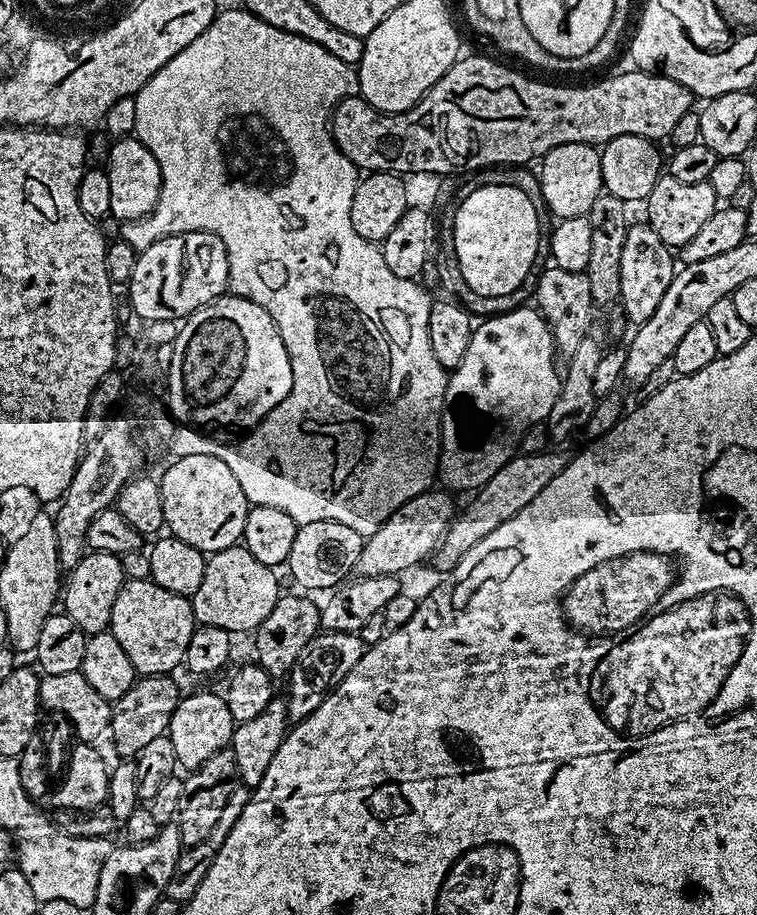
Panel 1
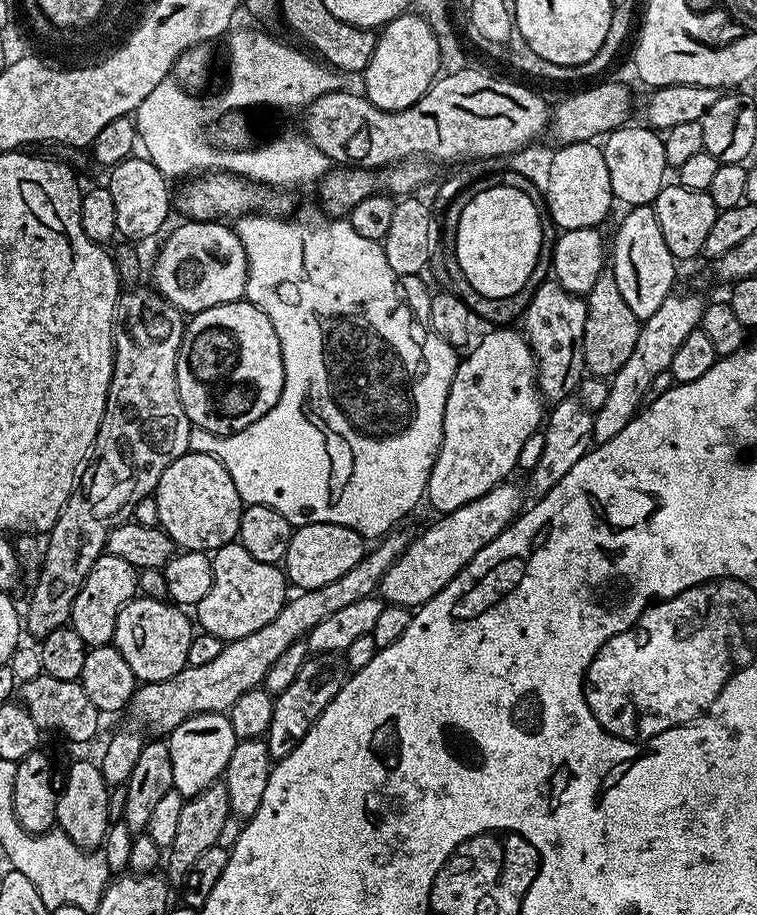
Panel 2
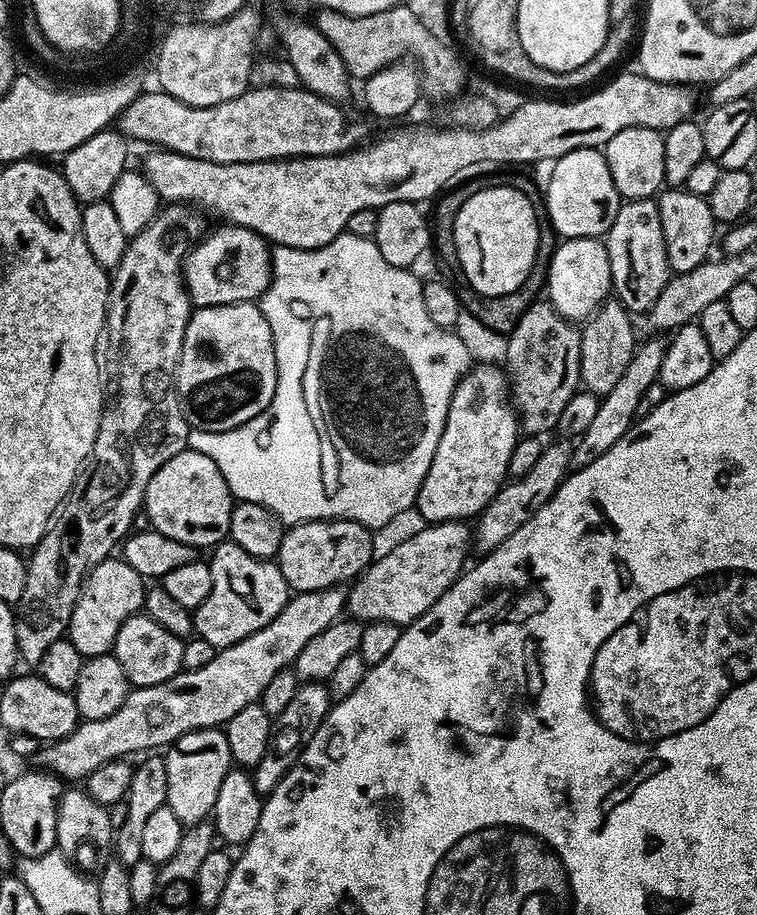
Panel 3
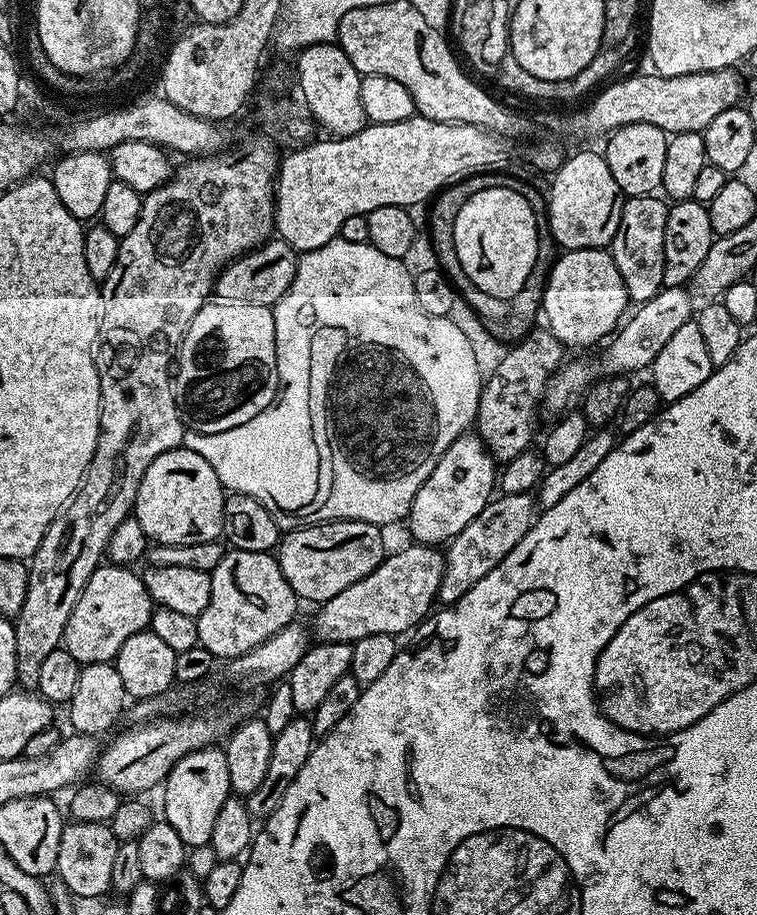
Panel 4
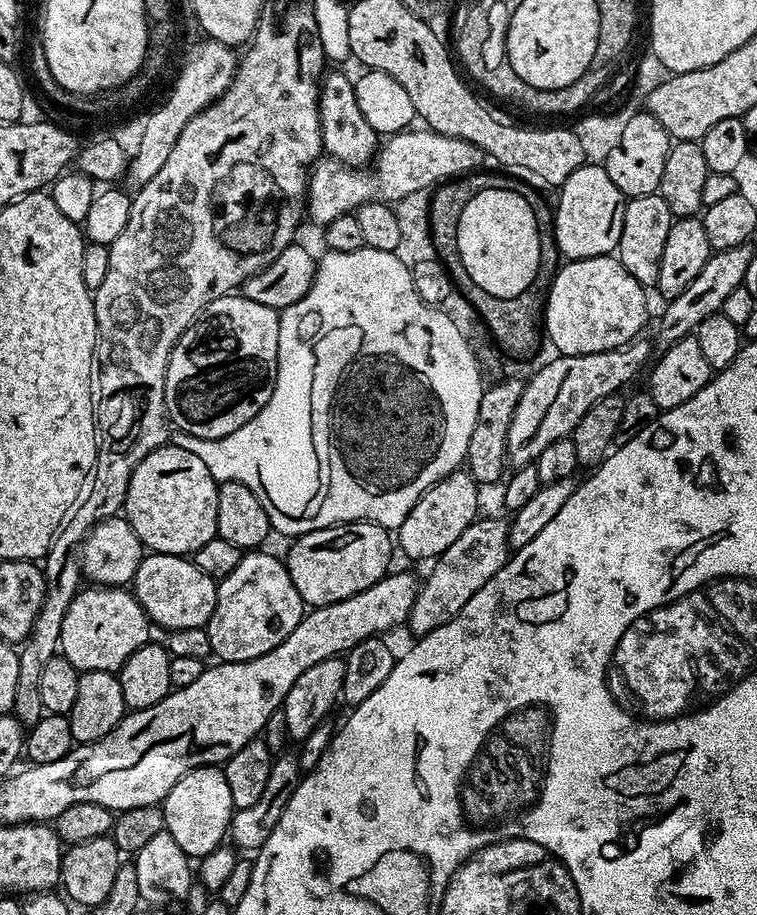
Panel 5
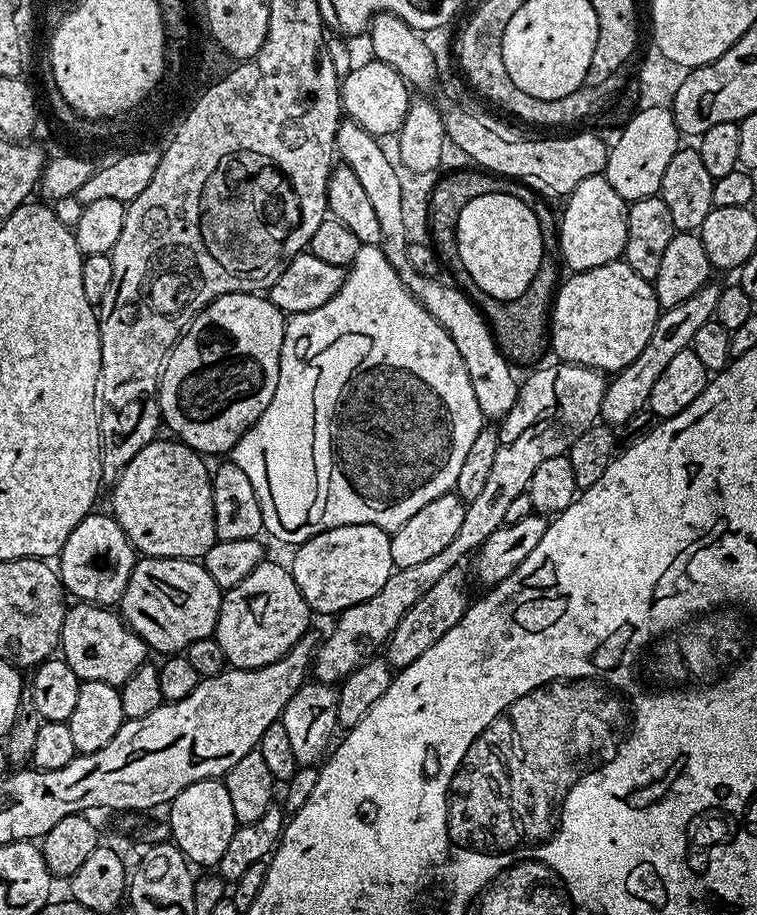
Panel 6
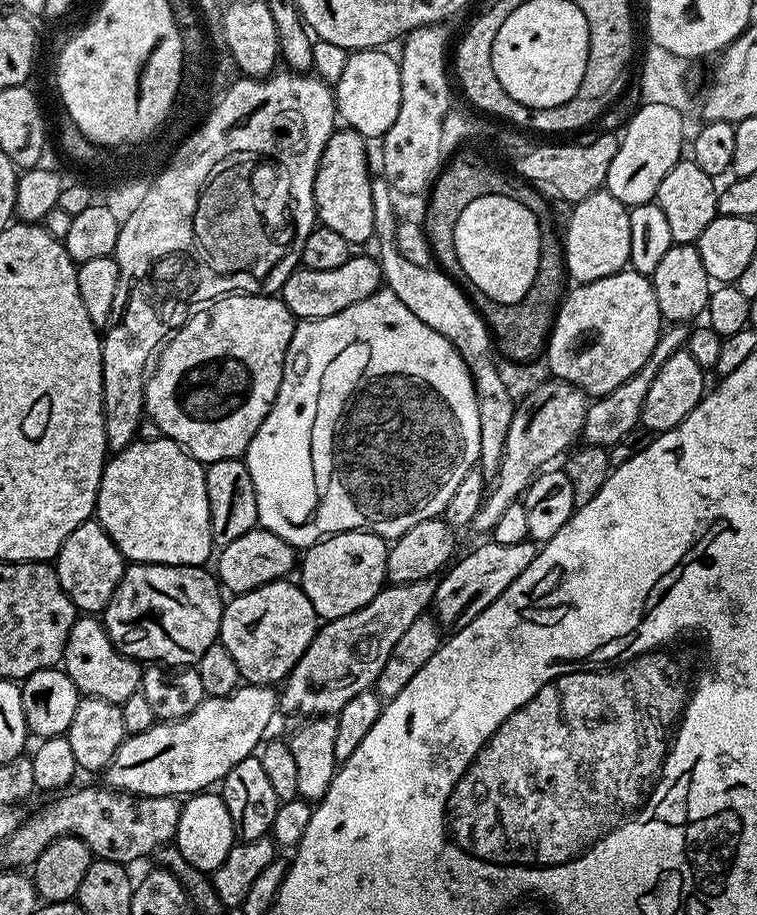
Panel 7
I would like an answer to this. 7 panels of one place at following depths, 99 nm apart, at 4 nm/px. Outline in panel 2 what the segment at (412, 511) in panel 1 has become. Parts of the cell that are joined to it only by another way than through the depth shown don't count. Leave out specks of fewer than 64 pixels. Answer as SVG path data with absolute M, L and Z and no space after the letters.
M400 531L389 532L377 543L380 544L377 548L369 547L358 566L342 574L342 578L334 578L334 582L326 586L310 588L296 594L300 596L293 595L274 618L274 622L266 622L262 630L254 630L254 634L246 634L246 638L227 641L218 658L213 658L202 666L183 668L178 674L174 674L174 678L166 678L162 682L141 683L128 703L127 715L132 715L149 737L164 738L192 716L203 712L227 713L228 709L234 706L234 702L242 698L242 694L252 688L261 687L270 666L274 666L274 662L290 645L307 637L308 632L314 630L318 622L322 622L322 618L330 618L330 614L373 595L379 589L386 570L408 549L410 536Z

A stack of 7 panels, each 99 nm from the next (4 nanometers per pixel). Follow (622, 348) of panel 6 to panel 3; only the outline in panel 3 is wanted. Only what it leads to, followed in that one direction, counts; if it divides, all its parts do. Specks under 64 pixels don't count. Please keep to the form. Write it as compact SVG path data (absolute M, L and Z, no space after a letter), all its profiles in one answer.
M591 236L573 240L561 239L557 243L556 252L548 264L546 296L558 310L558 314L573 322L587 321L609 299L611 292L610 258L608 245L603 239Z

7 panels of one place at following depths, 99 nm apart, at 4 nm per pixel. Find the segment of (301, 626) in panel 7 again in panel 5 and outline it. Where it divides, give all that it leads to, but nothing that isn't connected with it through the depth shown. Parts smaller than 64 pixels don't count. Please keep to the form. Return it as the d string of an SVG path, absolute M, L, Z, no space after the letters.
M245 551L238 566L234 566L234 570L230 570L230 574L226 574L226 578L219 580L216 585L216 605L207 622L206 631L212 647L211 655L217 661L246 662L250 658L262 658L262 654L270 654L274 646L286 642L286 638L294 634L298 622L304 617L306 605L290 578L287 563L281 557L279 560L264 551Z

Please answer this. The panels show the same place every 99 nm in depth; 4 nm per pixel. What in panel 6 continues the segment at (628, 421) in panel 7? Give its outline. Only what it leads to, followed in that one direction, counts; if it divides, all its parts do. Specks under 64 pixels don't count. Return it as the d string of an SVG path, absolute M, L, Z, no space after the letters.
M709 282L703 288L698 289L686 302L678 302L678 306L665 308L661 311L658 322L654 326L654 334L650 334L650 342L642 349L642 354L630 362L621 372L615 373L607 381L602 406L600 407L600 420L609 426L625 424L634 414L645 411L648 408L650 390L658 383L658 377L662 370L666 370L667 364L682 350L692 347L694 333L702 327L707 320L716 315L718 298L720 297L721 285Z

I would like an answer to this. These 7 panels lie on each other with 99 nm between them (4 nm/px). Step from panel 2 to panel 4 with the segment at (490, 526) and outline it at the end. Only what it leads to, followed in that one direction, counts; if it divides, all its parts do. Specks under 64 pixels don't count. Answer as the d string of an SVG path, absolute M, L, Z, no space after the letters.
M412 542L409 545L409 548L404 548L393 556L392 553L385 555L381 564L370 574L366 574L366 578L354 582L354 586L346 586L342 594L334 594L334 598L323 601L317 607L320 608L316 612L316 632L314 628L317 641L326 644L334 642L352 644L362 638L370 638L370 634L390 634L400 638L403 637L403 632L411 633L416 625L433 611L440 595L440 583L444 573L444 552L431 544Z

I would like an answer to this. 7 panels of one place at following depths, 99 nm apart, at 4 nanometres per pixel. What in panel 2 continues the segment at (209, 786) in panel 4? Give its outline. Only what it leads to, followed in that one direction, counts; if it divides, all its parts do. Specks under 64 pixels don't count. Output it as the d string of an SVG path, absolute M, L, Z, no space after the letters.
M203 712L179 724L166 737L173 766L174 791L187 798L196 796L211 784L217 783L230 762L230 754L234 754L236 742L234 726L230 726L228 717L223 712Z

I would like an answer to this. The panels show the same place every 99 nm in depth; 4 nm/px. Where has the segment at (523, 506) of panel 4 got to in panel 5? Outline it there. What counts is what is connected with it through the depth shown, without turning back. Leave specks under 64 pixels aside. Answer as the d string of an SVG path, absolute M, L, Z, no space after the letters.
M473 520L470 527L458 534L458 542L447 548L441 556L437 556L428 577L423 577L418 594L414 598L414 606L410 610L406 621L407 627L416 631L417 637L425 636L438 626L450 622L498 574L498 570L505 564L510 555L508 547L508 525L505 520Z

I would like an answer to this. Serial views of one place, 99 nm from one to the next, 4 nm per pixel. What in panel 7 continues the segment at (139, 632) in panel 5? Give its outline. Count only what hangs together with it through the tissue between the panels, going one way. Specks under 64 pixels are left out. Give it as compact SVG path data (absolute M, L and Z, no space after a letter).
M92 614L77 615L74 626L70 626L62 670L70 682L74 682L81 697L93 696L118 705L124 704L130 694L140 691L140 679L144 676L141 661L118 651L114 642L110 642L110 634L104 628L103 619Z

